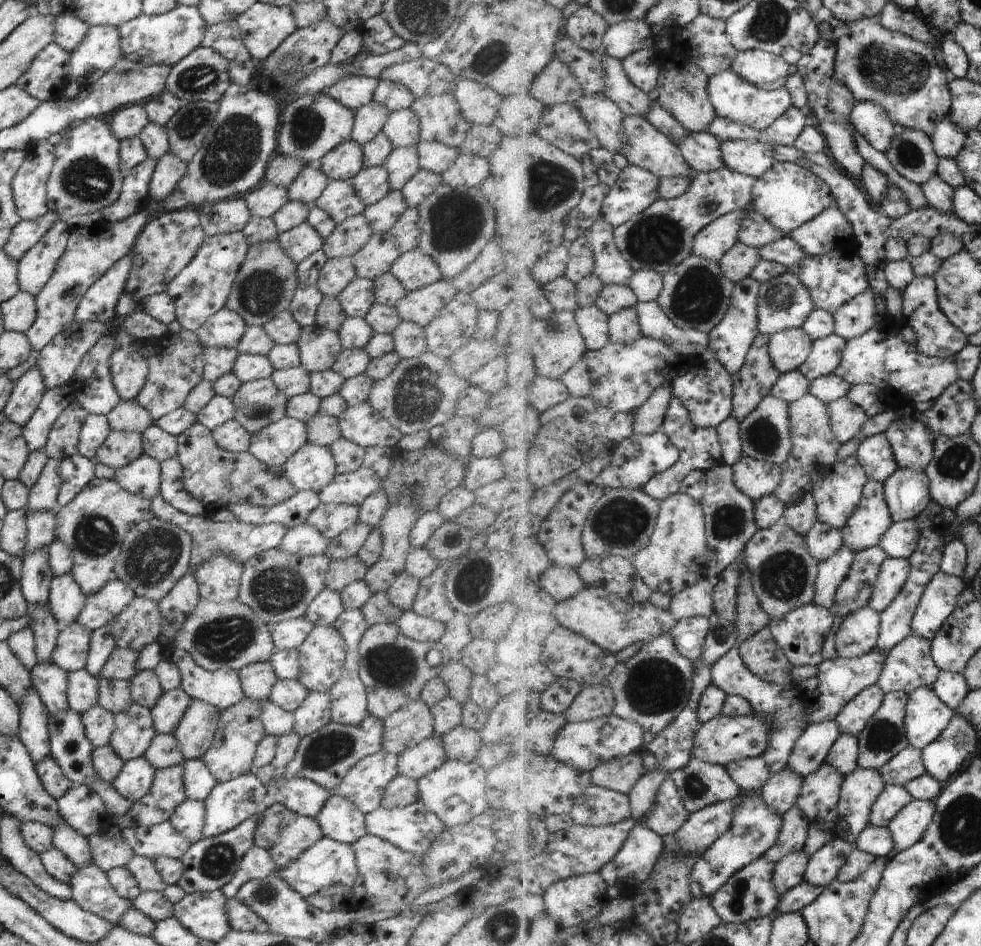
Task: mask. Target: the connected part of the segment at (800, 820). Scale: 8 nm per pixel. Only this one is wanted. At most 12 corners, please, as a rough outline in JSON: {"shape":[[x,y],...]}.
{"shape":[[798,806],[783,816],[782,837],[766,854],[776,864],[804,851],[812,822]]}

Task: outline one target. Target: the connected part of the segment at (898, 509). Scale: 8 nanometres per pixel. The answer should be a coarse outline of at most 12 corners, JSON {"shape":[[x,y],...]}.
{"shape":[[902,469],[885,483],[895,521],[932,505],[926,471]]}

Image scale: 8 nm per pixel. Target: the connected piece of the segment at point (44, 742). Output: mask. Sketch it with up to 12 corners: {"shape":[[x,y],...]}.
{"shape":[[34,686],[19,706],[18,737],[35,766],[50,756],[51,714]]}

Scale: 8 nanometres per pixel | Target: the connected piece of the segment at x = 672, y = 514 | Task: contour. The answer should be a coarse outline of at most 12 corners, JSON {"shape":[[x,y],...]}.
{"shape":[[660,501],[634,561],[651,591],[676,596],[707,579],[702,501]]}

